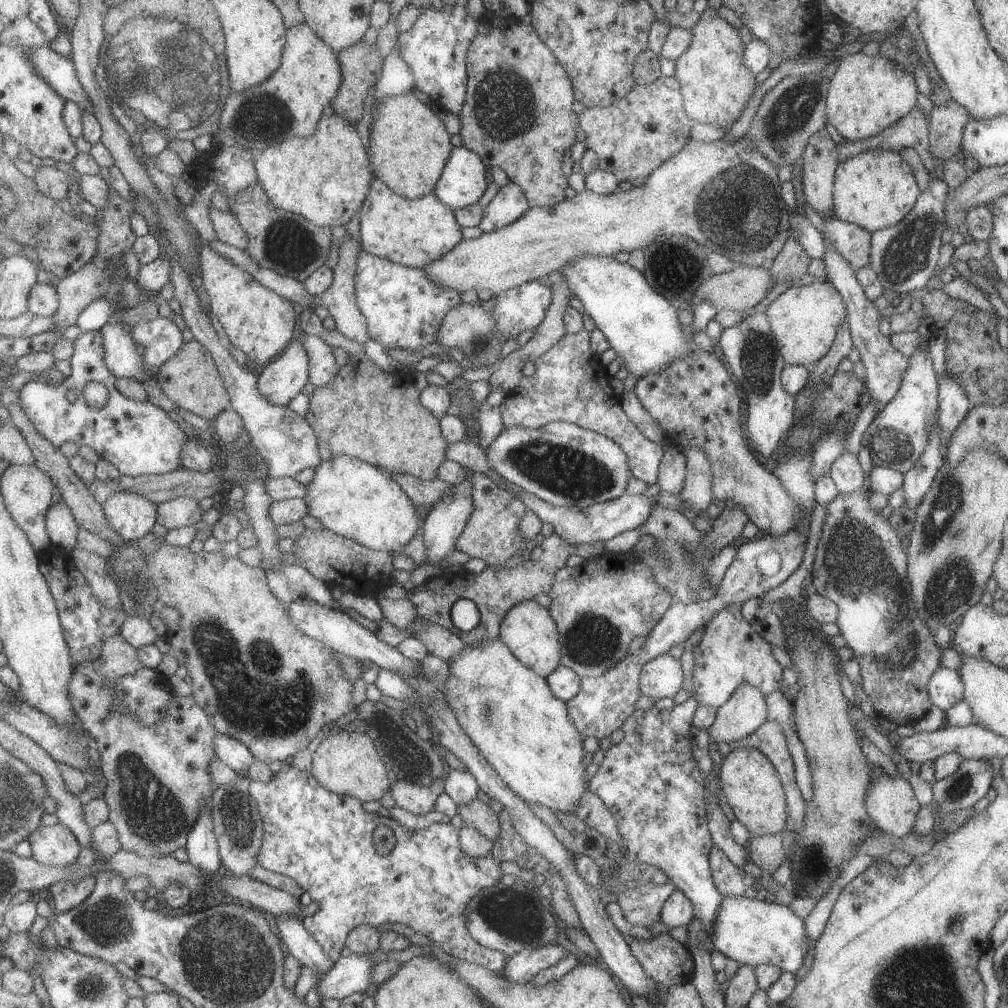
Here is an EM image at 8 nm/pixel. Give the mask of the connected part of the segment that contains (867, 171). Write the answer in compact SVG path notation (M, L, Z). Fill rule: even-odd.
M871 149L838 161L832 188L832 214L846 223L858 224L867 232L897 224L912 209L920 193L911 167L889 149Z

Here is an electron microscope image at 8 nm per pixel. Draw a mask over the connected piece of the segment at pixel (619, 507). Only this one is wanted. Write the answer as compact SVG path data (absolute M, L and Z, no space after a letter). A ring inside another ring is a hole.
M533 493L519 494L519 498L539 516L543 524L550 523L553 525L556 533L572 545L604 542L620 532L641 526L649 516L651 507L656 504L654 497L646 497L642 494L625 495L618 497L617 500L595 503L588 507L562 507L545 502Z

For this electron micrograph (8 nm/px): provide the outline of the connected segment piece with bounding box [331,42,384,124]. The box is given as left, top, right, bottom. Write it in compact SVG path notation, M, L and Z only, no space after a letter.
M354 44L338 53L344 79L340 91L331 102L333 112L344 116L353 124L363 118L365 96L375 86L383 72L384 60L375 44Z

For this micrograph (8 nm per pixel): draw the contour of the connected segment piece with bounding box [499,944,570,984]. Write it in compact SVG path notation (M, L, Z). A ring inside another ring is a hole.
M556 944L527 949L509 957L507 967L499 974L517 984L531 983L541 971L559 964L569 955L563 946Z

